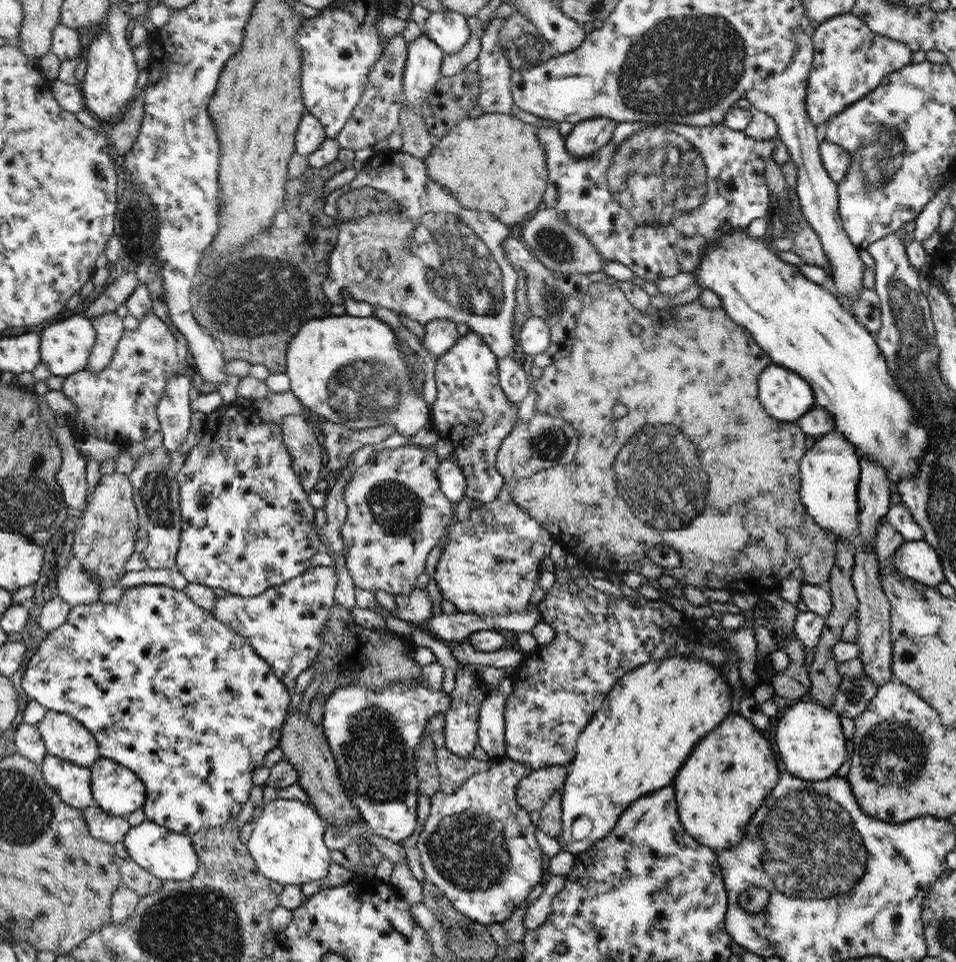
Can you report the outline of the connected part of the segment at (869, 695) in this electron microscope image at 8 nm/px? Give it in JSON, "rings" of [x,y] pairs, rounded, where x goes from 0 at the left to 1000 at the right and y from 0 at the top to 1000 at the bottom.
{"rings":[[[901,700],[897,704],[880,704],[878,719],[870,727],[870,736],[879,744],[894,747],[900,744],[904,737],[910,732],[910,728],[915,726],[917,711]]]}

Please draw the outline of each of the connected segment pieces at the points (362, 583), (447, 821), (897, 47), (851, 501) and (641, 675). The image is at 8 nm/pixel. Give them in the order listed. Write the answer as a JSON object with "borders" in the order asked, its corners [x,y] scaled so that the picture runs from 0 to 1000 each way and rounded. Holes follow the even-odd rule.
{"borders":[[[[430,460],[413,468],[404,467],[390,471],[383,482],[371,486],[360,508],[363,537],[356,548],[362,574],[362,591],[369,601],[371,611],[387,615],[402,613],[409,619],[426,620],[439,611],[439,599],[448,595],[448,578],[452,578],[456,570],[470,561],[473,546],[478,544],[478,522],[469,520],[460,507],[459,483],[455,464],[446,466]]],[[[531,786],[523,787],[516,790],[510,800],[499,802],[487,810],[487,813],[485,813],[477,823],[467,825],[459,820],[458,823],[455,823],[453,827],[450,828],[451,839],[449,848],[445,854],[442,864],[437,869],[436,875],[436,883],[440,890],[439,896],[445,906],[445,912],[463,927],[464,931],[467,931],[479,948],[498,959],[508,963],[513,959],[527,959],[529,956],[535,955],[535,952],[539,950],[540,946],[548,942],[555,927],[560,925],[560,921],[568,917],[569,894],[567,894],[565,879],[563,879],[563,875],[561,875],[561,871],[559,871],[559,856],[554,854],[552,843],[543,837],[539,828],[540,825],[542,825],[543,814],[546,813],[549,807],[555,806],[556,801],[558,798],[552,794],[540,792]]],[[[884,14],[864,21],[851,35],[853,60],[845,78],[844,115],[856,133],[858,143],[863,141],[866,123],[874,121],[889,108],[904,102],[921,89],[927,79],[954,65],[954,52],[944,44],[916,35],[900,19]]],[[[871,448],[851,459],[836,485],[839,489],[839,507],[836,509],[841,528],[865,553],[869,553],[876,563],[879,561],[895,562],[899,557],[897,509],[902,497],[900,474],[893,460],[887,459],[881,451]]],[[[708,680],[673,690],[647,707],[632,728],[631,735],[622,740],[621,746],[606,764],[605,784],[593,796],[593,811],[587,821],[587,866],[582,871],[587,885],[603,890],[615,884],[626,873],[639,867],[650,846],[661,835],[705,813],[713,799],[713,792],[718,792],[730,769],[755,752],[766,736],[764,714],[747,693],[735,684]],[[606,848],[615,848],[619,852],[619,863],[613,871],[603,874],[598,870],[597,859]]]]}

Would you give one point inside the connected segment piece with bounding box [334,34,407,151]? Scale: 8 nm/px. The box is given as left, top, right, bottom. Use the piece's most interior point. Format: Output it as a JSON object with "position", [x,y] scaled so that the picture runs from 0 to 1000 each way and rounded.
{"position":[394,120]}

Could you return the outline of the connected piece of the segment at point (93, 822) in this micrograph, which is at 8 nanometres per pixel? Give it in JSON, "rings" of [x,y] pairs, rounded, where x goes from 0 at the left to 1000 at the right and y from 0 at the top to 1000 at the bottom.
{"rings":[[[94,838],[88,843],[92,857],[95,859],[96,867],[100,871],[119,878],[133,872],[138,861],[133,848],[119,848],[105,838]]]}

